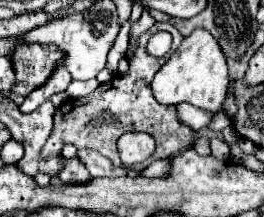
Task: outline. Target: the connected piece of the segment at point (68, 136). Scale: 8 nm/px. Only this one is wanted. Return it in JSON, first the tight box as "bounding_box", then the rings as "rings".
{"bounding_box":[40,23,196,167],"rings":[[[154,23],[150,29],[150,33],[144,33],[138,37],[138,45],[134,49],[134,53],[128,57],[128,73],[124,75],[114,75],[110,81],[102,83],[96,91],[92,91],[86,97],[80,99],[70,99],[64,105],[60,105],[60,109],[54,113],[54,127],[52,133],[43,146],[40,155],[43,158],[50,159],[50,157],[58,157],[60,149],[66,143],[76,145],[78,149],[88,147],[88,149],[96,149],[98,153],[106,155],[116,167],[120,165],[120,153],[116,149],[116,141],[120,135],[128,133],[128,131],[144,131],[150,133],[156,141],[156,151],[152,155],[152,161],[156,159],[172,159],[174,155],[178,155],[180,151],[188,149],[194,139],[196,139],[196,131],[188,125],[184,125],[178,119],[176,107],[174,105],[158,105],[156,97],[152,95],[150,83],[156,75],[156,71],[164,65],[166,57],[150,57],[146,53],[146,43],[152,37],[152,33],[156,31],[170,31],[174,37],[172,43],[172,51],[178,49],[178,45],[182,43],[182,35],[178,33],[178,29],[170,23]]]}

